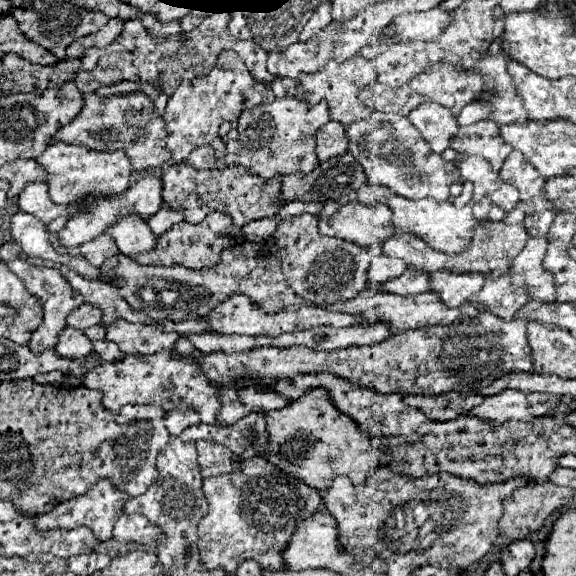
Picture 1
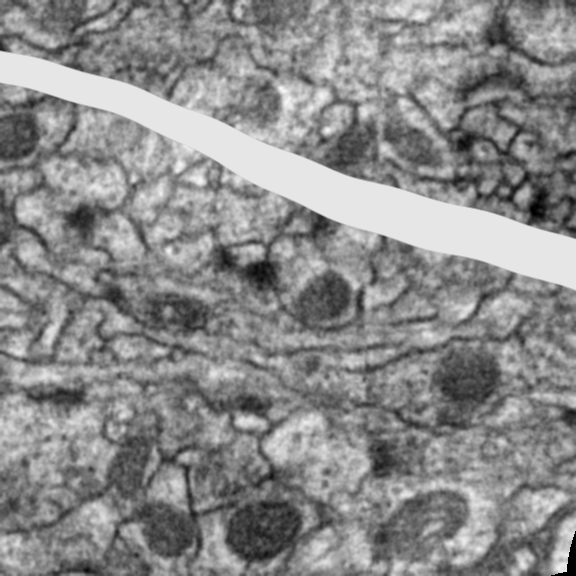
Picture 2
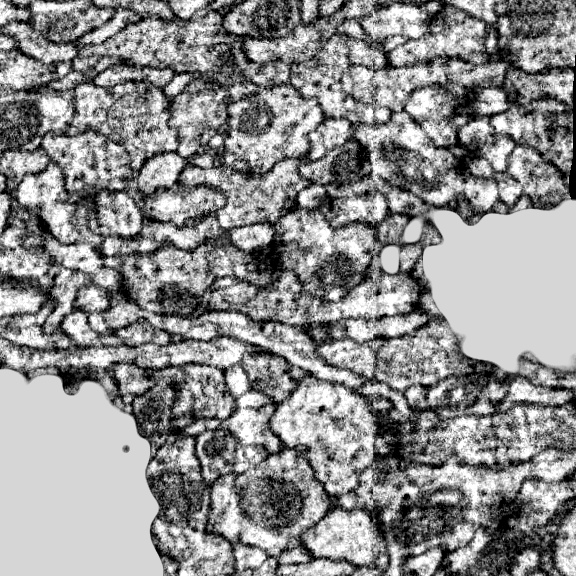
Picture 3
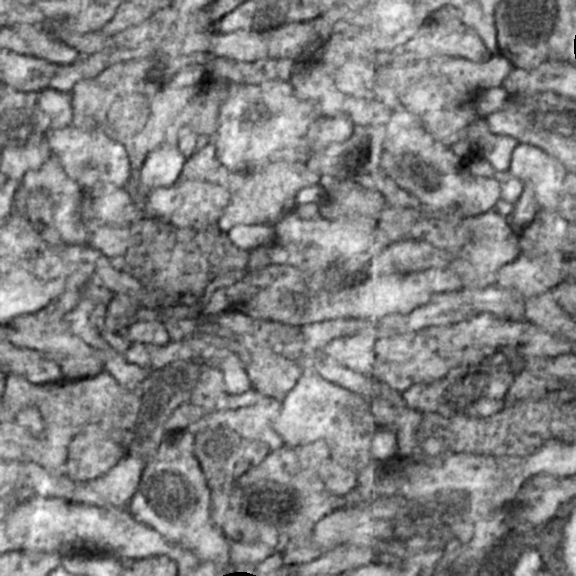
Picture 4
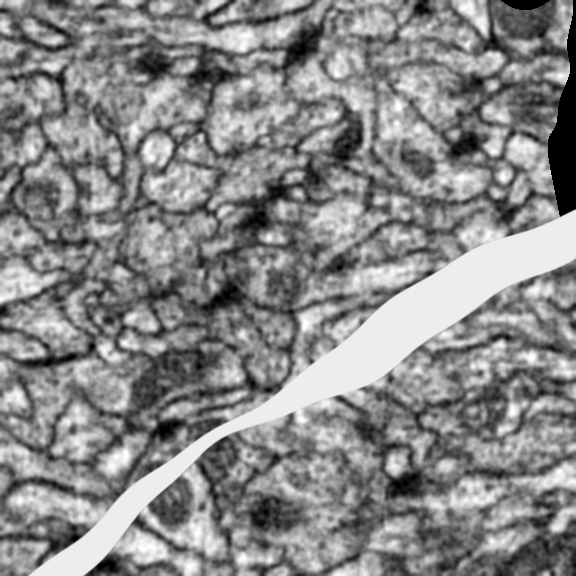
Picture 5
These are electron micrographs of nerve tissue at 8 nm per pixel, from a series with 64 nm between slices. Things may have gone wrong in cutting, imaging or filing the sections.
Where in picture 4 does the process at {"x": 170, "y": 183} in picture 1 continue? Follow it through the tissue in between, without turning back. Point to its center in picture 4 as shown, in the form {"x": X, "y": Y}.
{"x": 265, "y": 198}

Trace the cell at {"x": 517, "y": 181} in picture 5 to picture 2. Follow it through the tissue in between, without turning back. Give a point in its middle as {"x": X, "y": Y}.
{"x": 524, "y": 197}

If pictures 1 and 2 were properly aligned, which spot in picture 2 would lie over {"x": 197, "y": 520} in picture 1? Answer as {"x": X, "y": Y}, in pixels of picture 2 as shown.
{"x": 187, "y": 555}

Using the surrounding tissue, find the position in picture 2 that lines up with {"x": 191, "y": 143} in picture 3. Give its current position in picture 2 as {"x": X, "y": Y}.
{"x": 186, "y": 160}

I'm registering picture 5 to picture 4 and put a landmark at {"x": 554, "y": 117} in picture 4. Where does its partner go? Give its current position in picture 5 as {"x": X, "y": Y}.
{"x": 548, "y": 108}

